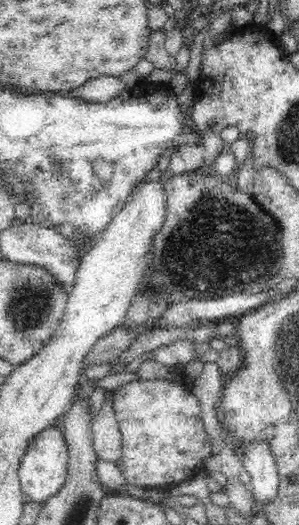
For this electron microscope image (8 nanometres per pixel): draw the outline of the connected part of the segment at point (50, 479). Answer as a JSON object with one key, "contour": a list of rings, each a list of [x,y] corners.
{"contour":[[[48,425],[45,430],[33,436],[30,446],[22,457],[18,470],[18,477],[23,494],[31,498],[31,502],[43,504],[51,496],[55,496],[63,484],[65,484],[69,466],[68,447],[64,437],[63,429]]]}

